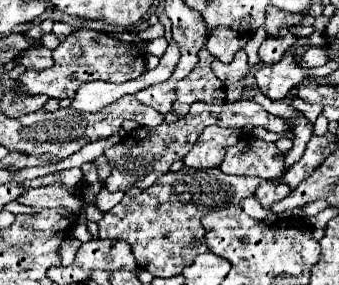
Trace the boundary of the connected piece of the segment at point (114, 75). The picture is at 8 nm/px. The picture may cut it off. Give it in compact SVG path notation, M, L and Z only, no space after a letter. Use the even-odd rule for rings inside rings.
M80 28L74 34L66 36L62 44L54 50L54 66L48 70L26 70L18 76L18 88L22 94L36 96L46 94L50 98L74 98L74 92L82 82L90 80L110 80L110 82L126 82L138 78L146 70L144 54L130 42L114 40L102 32Z

